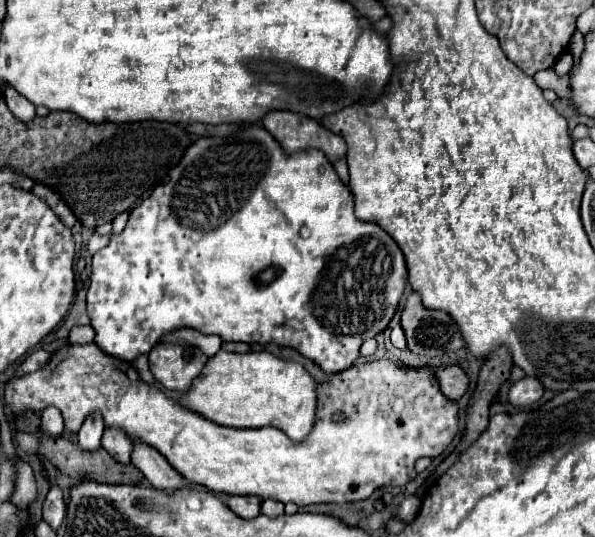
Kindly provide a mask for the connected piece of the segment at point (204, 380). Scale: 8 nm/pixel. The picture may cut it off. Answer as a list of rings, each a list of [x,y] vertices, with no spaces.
[[[221,349],[215,357],[211,357],[205,365],[205,373],[193,381],[193,389],[181,399],[181,403],[203,417],[227,425],[227,427],[277,427],[281,429],[291,441],[303,441],[305,435],[313,429],[313,423],[317,419],[317,387],[319,383],[311,377],[311,373],[295,363],[285,361],[281,357],[275,357],[269,351],[251,351],[251,353],[227,353]]]

